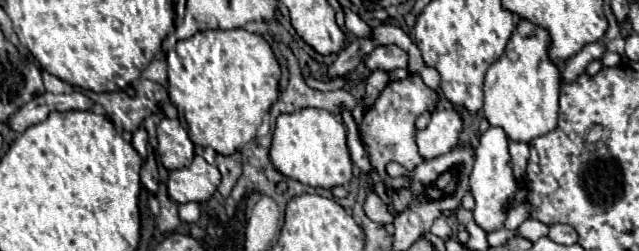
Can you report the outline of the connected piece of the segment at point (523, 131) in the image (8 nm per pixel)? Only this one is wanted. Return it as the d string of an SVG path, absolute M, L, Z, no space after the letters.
M520 18L504 54L486 70L484 116L492 126L502 126L510 140L530 142L554 130L558 122L560 70L550 58L550 34L546 28Z

